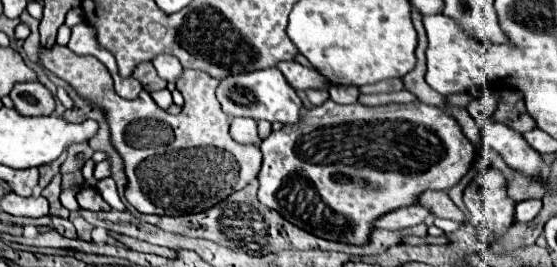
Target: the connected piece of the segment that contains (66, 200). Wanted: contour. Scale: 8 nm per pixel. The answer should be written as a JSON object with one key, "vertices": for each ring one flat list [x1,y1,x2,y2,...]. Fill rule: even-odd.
{"vertices":[[71,186,71,188,63,188,61,190,61,204,67,210,79,210,79,204,75,200,75,194,81,190,81,186]]}

